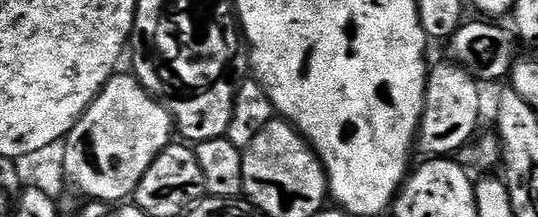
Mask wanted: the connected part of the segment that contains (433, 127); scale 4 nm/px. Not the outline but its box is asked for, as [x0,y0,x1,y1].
[417,60,481,157]

